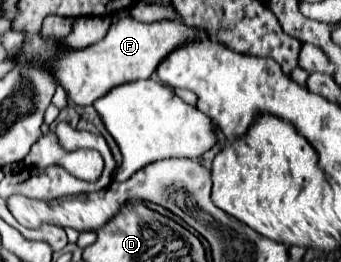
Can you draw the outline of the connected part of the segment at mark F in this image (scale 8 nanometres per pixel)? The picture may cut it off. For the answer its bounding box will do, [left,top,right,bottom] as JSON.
[20,17,210,105]

